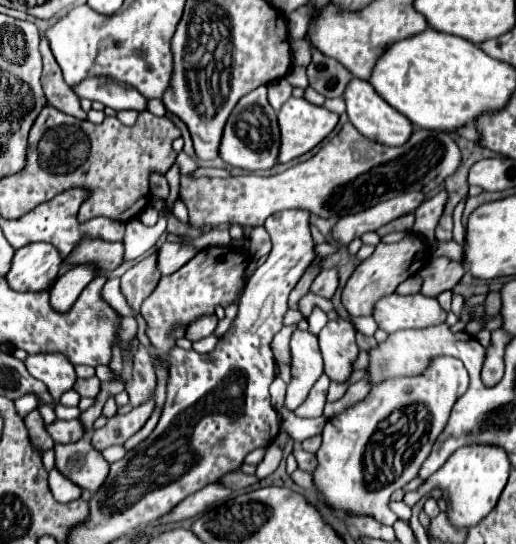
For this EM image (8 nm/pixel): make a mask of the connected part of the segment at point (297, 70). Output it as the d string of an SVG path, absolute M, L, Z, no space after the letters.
M292 65L290 67L290 71L288 71L288 75L284 77L290 85L294 85L294 87L302 87L302 89L306 89L309 86L308 77L306 77L306 67L300 67L300 65Z

